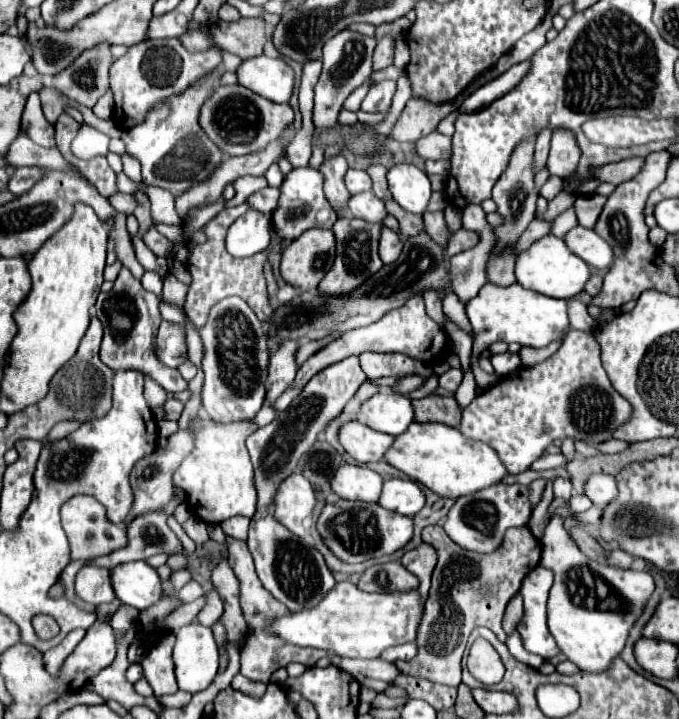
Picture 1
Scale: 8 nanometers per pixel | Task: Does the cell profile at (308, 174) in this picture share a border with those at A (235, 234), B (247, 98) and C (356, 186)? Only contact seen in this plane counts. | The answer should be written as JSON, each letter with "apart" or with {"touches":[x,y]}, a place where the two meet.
{"A":{"touches":[271,223]},"B":"apart","C":"apart"}

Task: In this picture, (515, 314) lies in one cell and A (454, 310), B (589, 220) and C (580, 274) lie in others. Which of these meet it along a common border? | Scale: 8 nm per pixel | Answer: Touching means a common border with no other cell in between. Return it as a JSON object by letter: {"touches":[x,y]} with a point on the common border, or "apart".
{"A":{"touches":[468,318]},"B":"apart","C":{"touches":[540,292]}}

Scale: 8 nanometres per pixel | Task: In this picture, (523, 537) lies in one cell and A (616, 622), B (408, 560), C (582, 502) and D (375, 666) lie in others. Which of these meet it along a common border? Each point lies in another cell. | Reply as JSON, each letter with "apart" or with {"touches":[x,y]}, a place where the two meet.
{"A":{"touches":[541,551]},"B":{"touches":[433,569]},"C":"apart","D":{"touches":[396,667]}}

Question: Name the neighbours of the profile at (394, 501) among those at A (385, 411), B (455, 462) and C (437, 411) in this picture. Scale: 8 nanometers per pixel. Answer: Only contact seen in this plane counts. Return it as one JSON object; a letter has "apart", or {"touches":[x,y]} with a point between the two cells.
{"A":"apart","B":{"touches":[415,481]},"C":"apart"}

